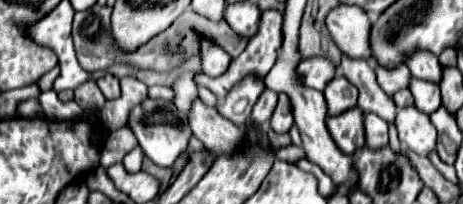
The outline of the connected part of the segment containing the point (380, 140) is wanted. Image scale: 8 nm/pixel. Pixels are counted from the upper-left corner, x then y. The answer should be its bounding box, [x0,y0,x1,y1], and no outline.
[366,114,388,150]

